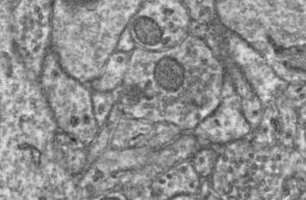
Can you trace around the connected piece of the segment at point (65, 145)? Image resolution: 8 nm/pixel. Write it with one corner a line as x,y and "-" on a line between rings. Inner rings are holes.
58,131
55,136
55,158
68,173
80,176
86,169
87,145

